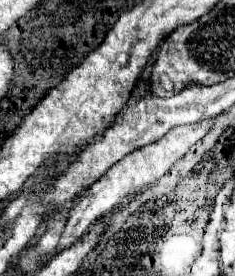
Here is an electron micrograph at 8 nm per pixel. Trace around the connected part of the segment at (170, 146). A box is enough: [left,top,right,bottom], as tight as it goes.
[59,118,215,250]

